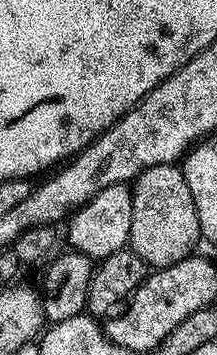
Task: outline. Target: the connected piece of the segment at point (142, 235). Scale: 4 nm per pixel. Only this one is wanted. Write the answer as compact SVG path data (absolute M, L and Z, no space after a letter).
M158 164L154 168L146 168L131 183L132 207L130 208L130 236L128 246L144 261L149 268L159 268L178 264L182 260L193 257L196 245L201 245L200 225L198 224L198 208L194 208L194 196L190 196L190 188L186 184L183 169L176 164Z

